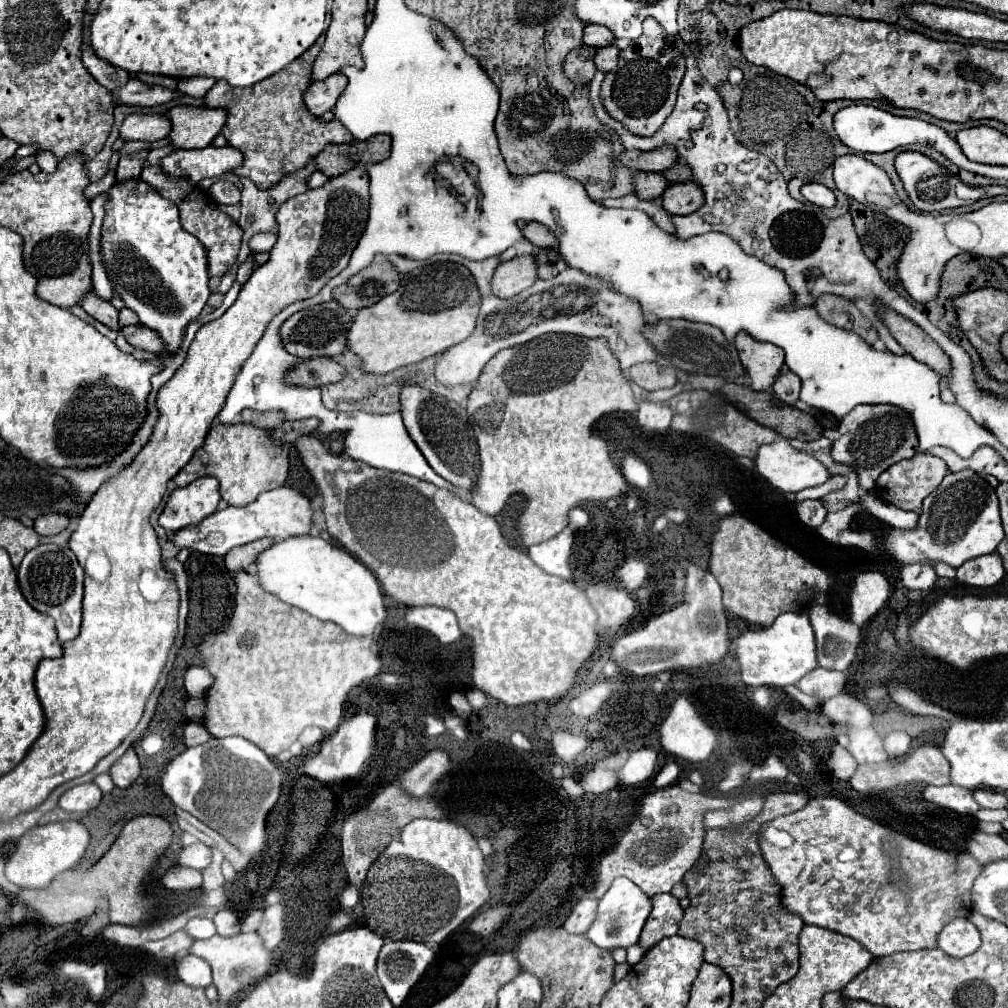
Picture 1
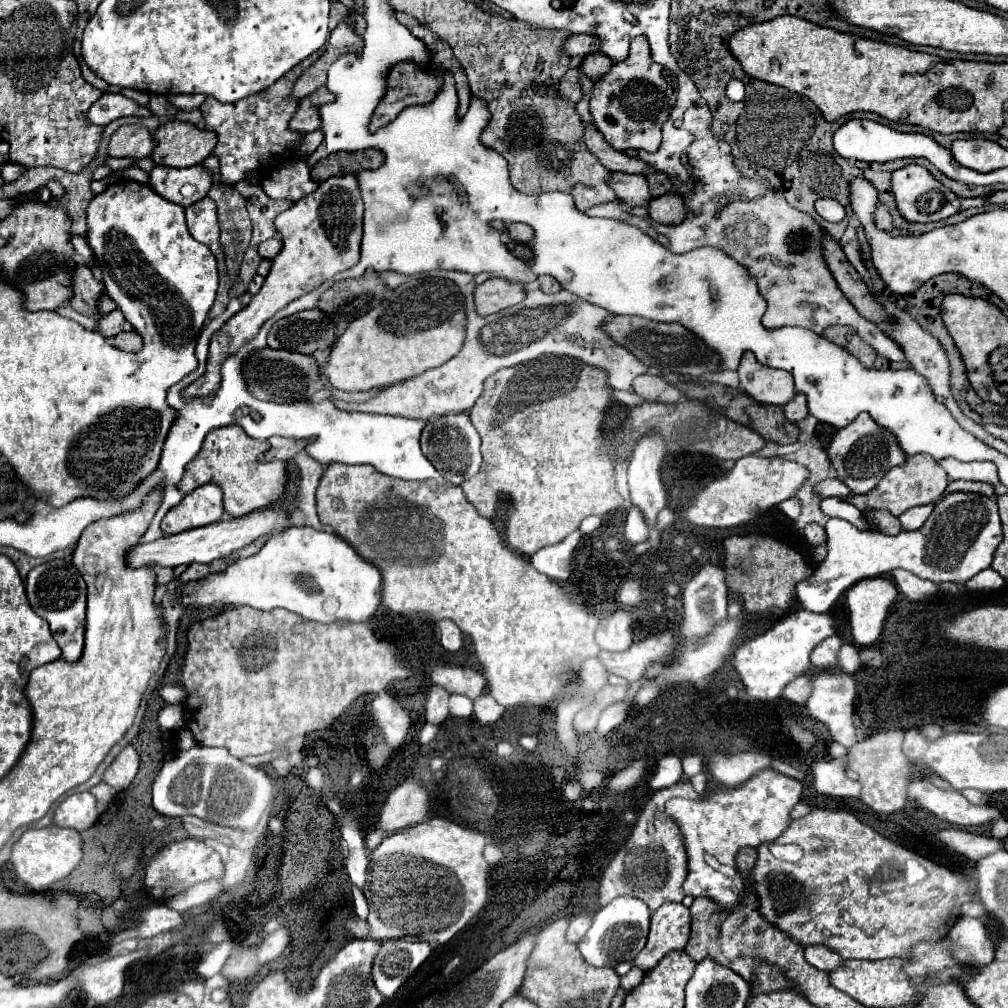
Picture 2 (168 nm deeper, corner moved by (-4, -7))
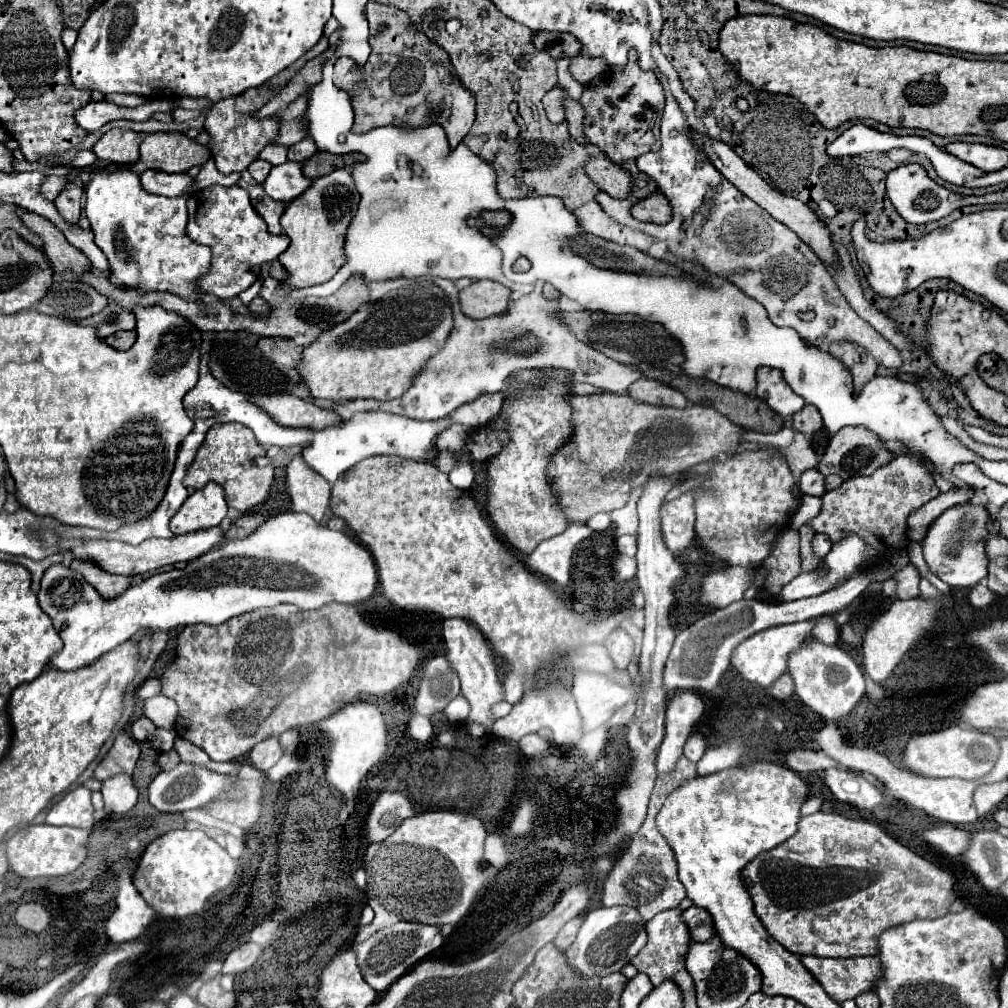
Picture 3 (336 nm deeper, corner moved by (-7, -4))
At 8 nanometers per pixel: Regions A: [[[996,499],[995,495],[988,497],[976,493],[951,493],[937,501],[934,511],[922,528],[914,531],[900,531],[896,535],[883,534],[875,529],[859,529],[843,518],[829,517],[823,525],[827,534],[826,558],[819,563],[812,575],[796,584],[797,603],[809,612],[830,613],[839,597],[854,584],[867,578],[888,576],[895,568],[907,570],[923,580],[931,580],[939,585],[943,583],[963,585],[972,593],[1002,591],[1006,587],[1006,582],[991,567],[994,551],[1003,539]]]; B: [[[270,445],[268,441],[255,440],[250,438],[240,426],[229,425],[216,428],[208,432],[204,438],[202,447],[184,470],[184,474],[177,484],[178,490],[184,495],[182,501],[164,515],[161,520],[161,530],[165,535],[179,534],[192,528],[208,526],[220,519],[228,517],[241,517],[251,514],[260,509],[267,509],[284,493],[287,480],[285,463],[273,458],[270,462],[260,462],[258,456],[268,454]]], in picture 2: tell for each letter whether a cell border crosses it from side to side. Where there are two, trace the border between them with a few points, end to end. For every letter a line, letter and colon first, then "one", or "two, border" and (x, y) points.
A: two, border (990, 567), (976, 573), (964, 586)
B: two, border (184, 495), (199, 485), (214, 483), (222, 493), (222, 506), (226, 515)

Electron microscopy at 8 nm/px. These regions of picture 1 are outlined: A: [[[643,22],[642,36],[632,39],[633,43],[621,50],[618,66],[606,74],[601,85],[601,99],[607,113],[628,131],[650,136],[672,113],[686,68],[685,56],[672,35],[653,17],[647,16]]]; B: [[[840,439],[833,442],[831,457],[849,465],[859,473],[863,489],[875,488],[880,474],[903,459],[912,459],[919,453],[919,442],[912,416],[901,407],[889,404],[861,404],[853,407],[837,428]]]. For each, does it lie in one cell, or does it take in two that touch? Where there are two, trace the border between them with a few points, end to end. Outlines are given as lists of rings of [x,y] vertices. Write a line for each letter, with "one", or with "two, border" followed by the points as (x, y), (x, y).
A: one
B: one

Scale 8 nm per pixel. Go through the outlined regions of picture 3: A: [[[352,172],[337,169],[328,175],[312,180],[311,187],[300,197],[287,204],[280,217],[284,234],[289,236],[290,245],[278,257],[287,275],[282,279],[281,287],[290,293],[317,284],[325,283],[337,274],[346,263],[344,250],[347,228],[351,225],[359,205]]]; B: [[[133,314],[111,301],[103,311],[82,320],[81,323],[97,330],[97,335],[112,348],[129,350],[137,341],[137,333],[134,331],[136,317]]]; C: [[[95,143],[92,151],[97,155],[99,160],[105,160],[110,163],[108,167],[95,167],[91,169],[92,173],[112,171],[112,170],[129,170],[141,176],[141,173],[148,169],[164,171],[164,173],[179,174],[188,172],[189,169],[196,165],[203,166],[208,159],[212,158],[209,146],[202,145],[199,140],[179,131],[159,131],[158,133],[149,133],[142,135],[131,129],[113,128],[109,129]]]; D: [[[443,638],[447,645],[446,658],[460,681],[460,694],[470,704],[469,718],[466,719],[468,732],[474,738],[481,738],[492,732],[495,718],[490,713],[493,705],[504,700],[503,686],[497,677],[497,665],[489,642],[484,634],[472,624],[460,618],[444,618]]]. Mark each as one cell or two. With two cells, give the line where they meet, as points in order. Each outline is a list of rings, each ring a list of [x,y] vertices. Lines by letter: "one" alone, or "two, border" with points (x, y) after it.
A: one
B: two, border (133, 330), (121, 329), (109, 334), (105, 339)
C: two, border (143, 135), (139, 145), (139, 157), (134, 163), (110, 164)
D: one

